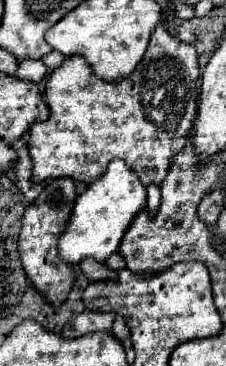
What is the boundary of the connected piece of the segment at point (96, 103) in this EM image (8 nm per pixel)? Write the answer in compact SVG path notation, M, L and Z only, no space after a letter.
M163 22L151 36L151 44L143 56L143 72L137 70L129 78L105 82L93 74L83 56L67 58L47 80L45 102L51 110L49 118L33 124L29 130L33 180L43 182L47 178L73 178L75 182L91 184L101 172L105 172L113 158L121 158L145 186L161 186L173 156L187 144L187 136L193 128L193 120L197 116L197 78L199 60L195 46L171 36Z

